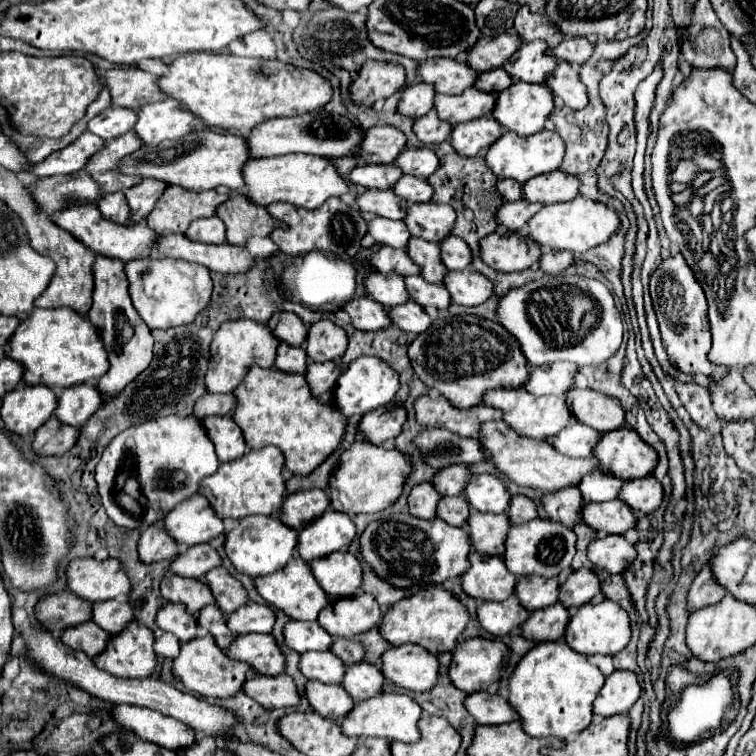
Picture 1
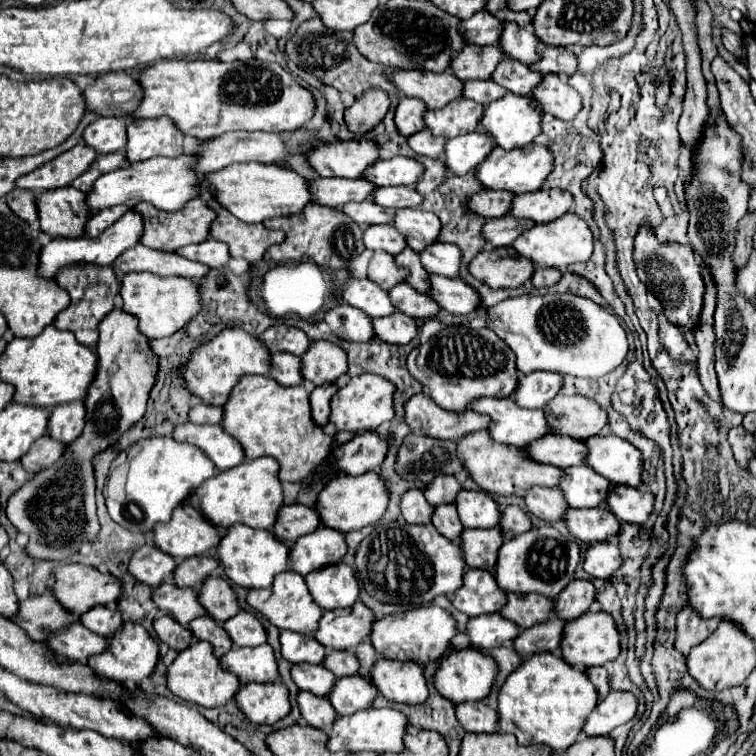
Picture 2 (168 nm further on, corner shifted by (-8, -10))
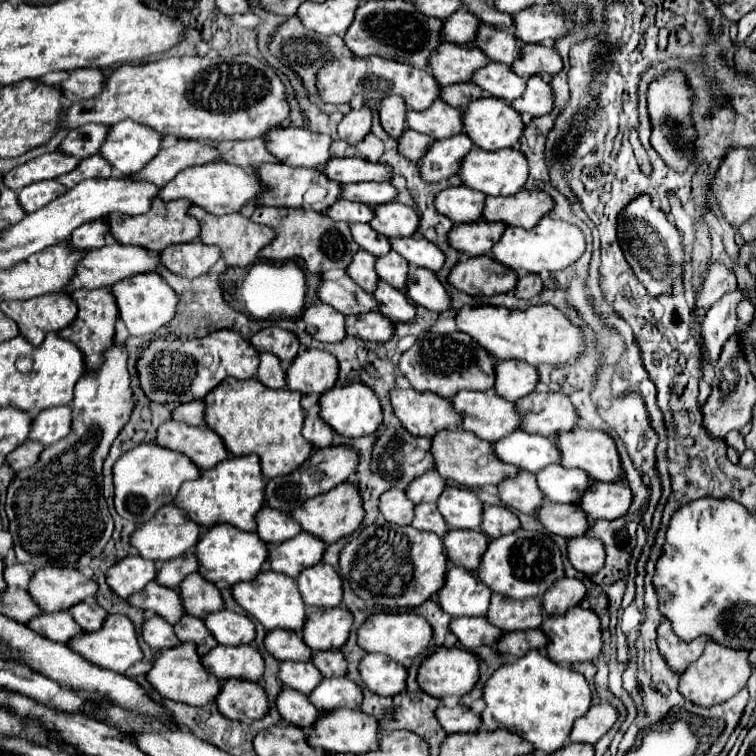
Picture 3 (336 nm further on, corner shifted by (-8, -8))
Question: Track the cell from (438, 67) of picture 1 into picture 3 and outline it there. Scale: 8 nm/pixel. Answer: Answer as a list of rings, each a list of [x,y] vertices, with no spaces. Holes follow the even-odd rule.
[[[340,57],[328,65],[324,65],[318,71],[318,89],[326,103],[348,103],[352,95],[360,93],[366,101],[370,99],[382,99],[386,95],[400,95],[406,99],[410,109],[424,111],[428,105],[432,105],[436,99],[440,99],[440,85],[432,77],[430,71],[412,69],[406,63],[398,63],[392,59],[380,59],[380,57]]]

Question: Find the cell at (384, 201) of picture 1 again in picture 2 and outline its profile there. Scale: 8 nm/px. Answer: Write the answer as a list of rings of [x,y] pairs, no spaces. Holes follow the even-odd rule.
[[[370,199],[362,201],[362,203],[346,203],[342,209],[354,223],[358,225],[376,225],[376,223],[390,223],[392,221],[392,213],[376,203],[372,203]]]

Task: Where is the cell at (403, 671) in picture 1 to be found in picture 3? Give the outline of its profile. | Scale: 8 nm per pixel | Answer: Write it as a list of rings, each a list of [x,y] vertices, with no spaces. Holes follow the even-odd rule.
[[[366,655],[358,669],[366,687],[378,695],[394,697],[406,689],[408,669],[384,655]]]

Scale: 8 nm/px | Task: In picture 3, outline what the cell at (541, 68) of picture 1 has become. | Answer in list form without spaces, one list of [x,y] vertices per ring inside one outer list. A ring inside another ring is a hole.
[[[490,61],[484,69],[478,69],[472,81],[480,85],[486,93],[506,99],[510,103],[524,93],[524,85],[526,85],[526,79],[512,73],[510,65],[496,63],[496,61]]]

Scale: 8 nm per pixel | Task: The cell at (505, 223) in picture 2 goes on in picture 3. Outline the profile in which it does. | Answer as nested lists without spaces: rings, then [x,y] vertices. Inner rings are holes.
[[[484,219],[474,223],[462,223],[462,225],[454,225],[454,229],[448,233],[448,241],[454,249],[468,253],[472,257],[488,255],[492,251],[492,245],[500,241],[506,227],[508,225],[500,225],[496,221],[488,225],[488,221]]]

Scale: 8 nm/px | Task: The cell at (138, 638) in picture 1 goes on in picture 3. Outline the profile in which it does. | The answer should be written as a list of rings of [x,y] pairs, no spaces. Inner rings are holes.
[[[108,615],[102,629],[94,631],[94,633],[82,633],[82,635],[74,637],[68,645],[76,653],[84,655],[90,663],[94,663],[98,667],[104,667],[104,669],[112,669],[116,673],[124,673],[128,667],[132,667],[136,661],[140,661],[144,657],[144,653],[140,649],[140,643],[138,643],[136,627],[124,615]]]

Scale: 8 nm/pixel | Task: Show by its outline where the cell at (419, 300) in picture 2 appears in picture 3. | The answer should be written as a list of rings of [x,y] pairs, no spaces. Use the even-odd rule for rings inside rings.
[[[380,281],[378,289],[374,291],[374,297],[378,301],[378,311],[388,317],[390,321],[412,321],[416,317],[416,307],[408,297],[404,297],[404,291],[392,289],[388,283]]]

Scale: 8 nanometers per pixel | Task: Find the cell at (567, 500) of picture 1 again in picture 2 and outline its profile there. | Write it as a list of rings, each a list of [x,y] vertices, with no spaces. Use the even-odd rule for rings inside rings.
[[[532,487],[524,495],[524,503],[532,515],[544,521],[560,521],[568,505],[564,505],[564,497],[558,487]]]

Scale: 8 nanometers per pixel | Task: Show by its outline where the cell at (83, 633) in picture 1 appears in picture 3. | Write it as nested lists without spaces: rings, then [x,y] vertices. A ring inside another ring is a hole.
[[[60,611],[60,613],[42,613],[30,621],[30,629],[40,633],[46,639],[58,641],[58,643],[68,643],[72,637],[84,633],[80,625],[72,619],[70,611]]]

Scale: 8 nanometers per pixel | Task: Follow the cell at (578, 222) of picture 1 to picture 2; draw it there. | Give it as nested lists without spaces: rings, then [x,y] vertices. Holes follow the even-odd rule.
[[[564,213],[562,217],[550,221],[548,225],[534,225],[532,229],[524,231],[514,243],[512,249],[520,255],[530,259],[534,265],[556,267],[561,272],[566,272],[570,263],[588,261],[592,255],[592,231],[576,213]]]

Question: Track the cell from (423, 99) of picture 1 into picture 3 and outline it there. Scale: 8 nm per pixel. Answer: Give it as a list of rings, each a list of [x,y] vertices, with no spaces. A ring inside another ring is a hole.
[[[386,97],[380,103],[380,121],[382,127],[386,129],[386,133],[394,139],[400,137],[400,133],[404,133],[406,129],[406,111],[408,107],[404,105],[404,101],[400,101],[400,97]]]

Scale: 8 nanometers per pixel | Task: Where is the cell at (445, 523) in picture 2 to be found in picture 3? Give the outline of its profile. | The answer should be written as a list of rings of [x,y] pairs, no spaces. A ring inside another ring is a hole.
[[[420,503],[416,505],[416,515],[412,525],[416,529],[422,531],[432,531],[440,537],[444,537],[444,533],[448,533],[448,523],[444,521],[444,517],[440,517],[440,511],[436,509],[436,503]]]

